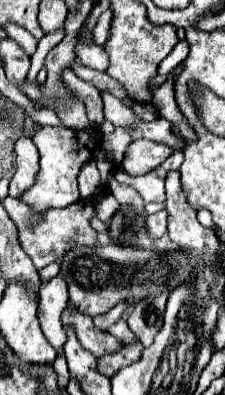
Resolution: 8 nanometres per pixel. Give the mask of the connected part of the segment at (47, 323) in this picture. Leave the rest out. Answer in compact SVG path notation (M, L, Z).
M58 275L58 277L42 283L38 295L40 295L40 303L38 303L40 327L42 327L48 343L58 353L62 353L64 343L68 341L68 335L60 323L60 313L68 303L68 287L66 287L64 277Z

